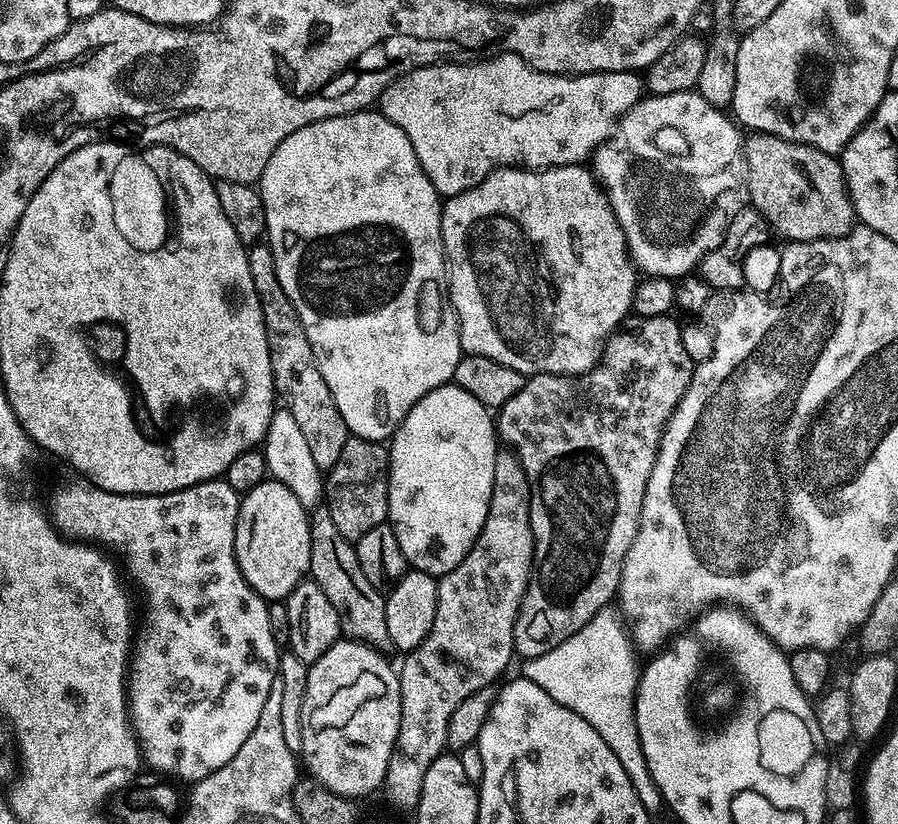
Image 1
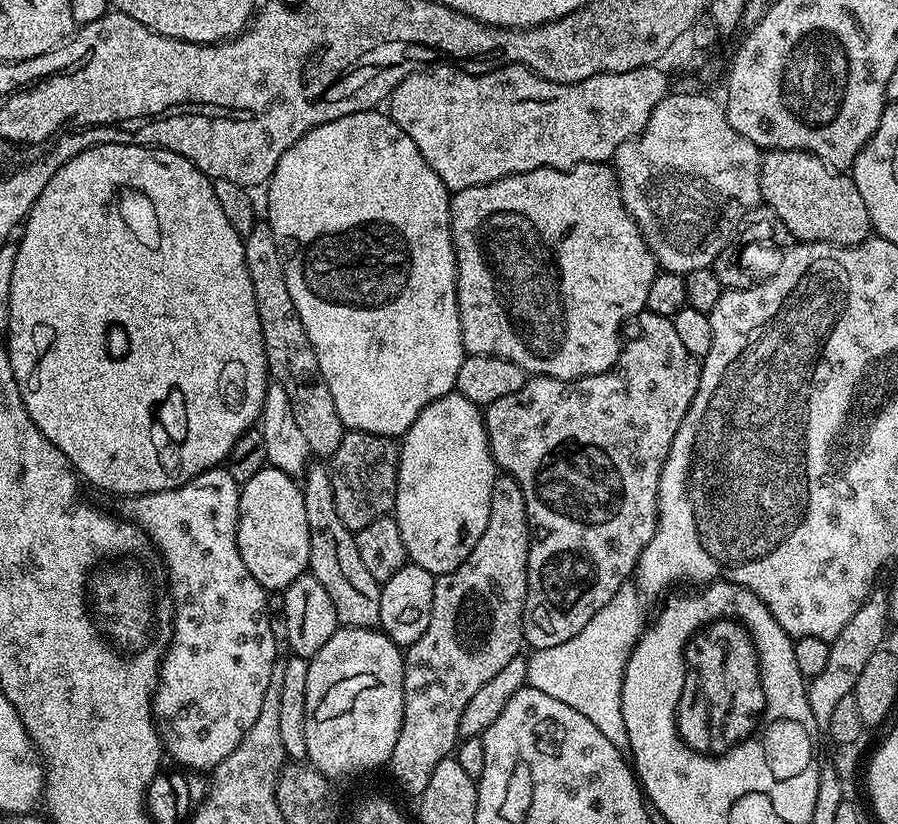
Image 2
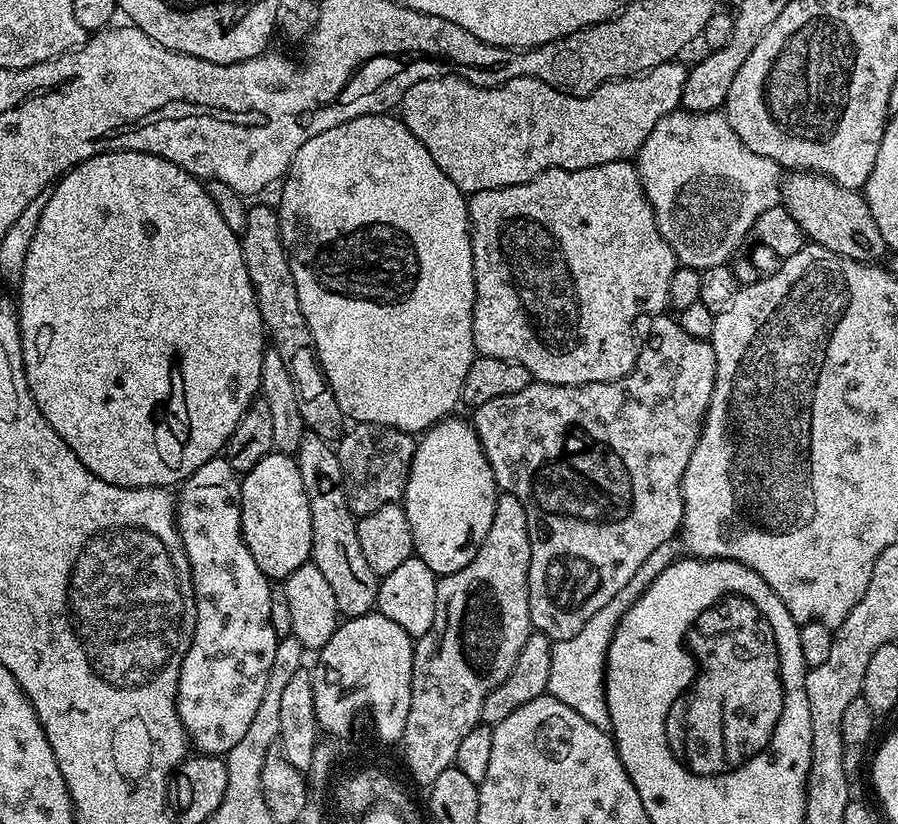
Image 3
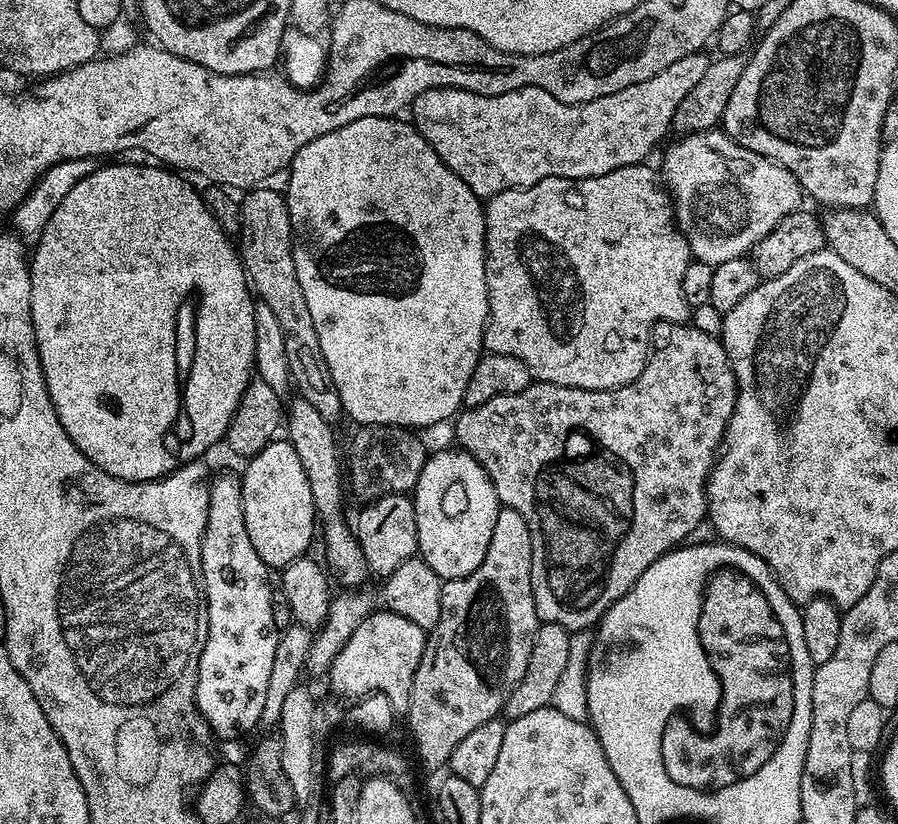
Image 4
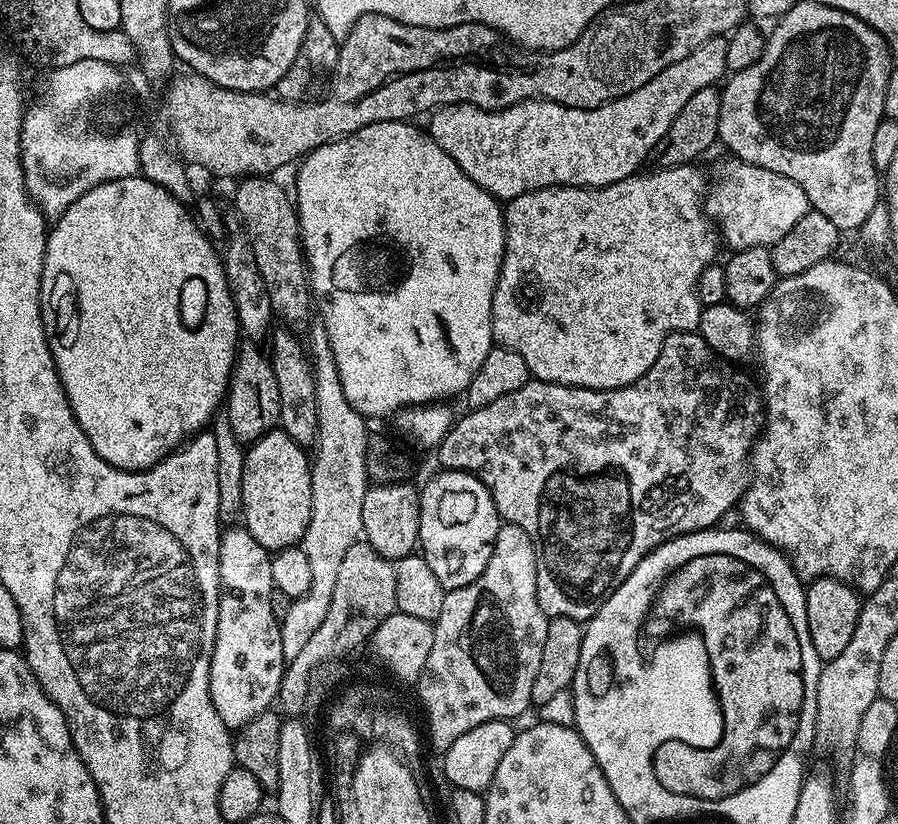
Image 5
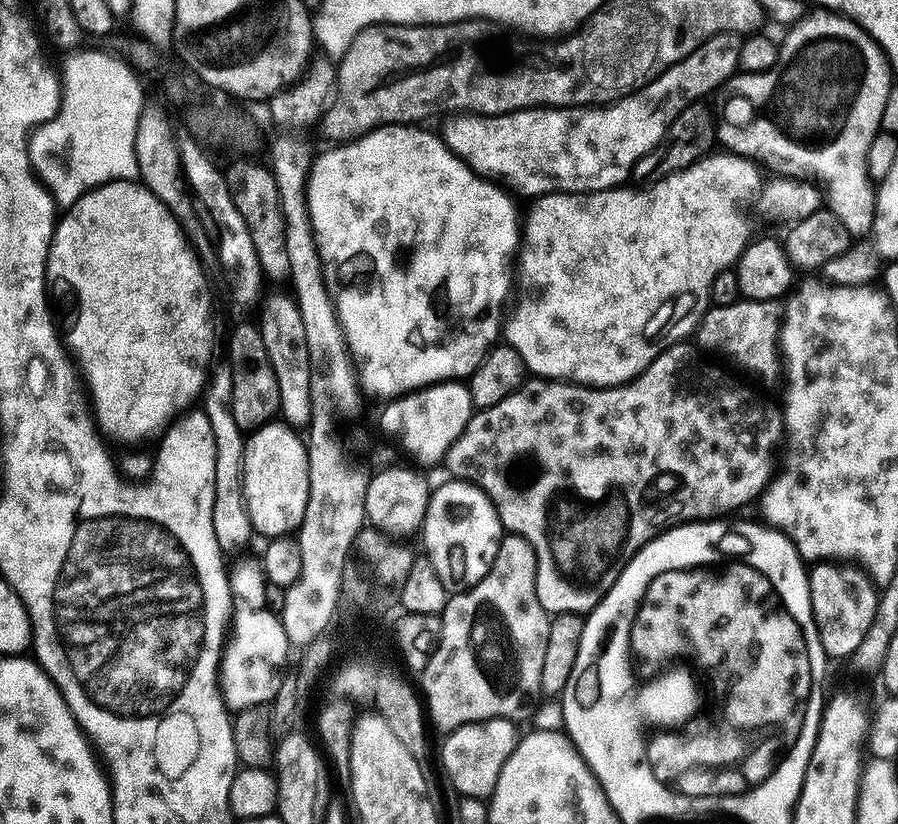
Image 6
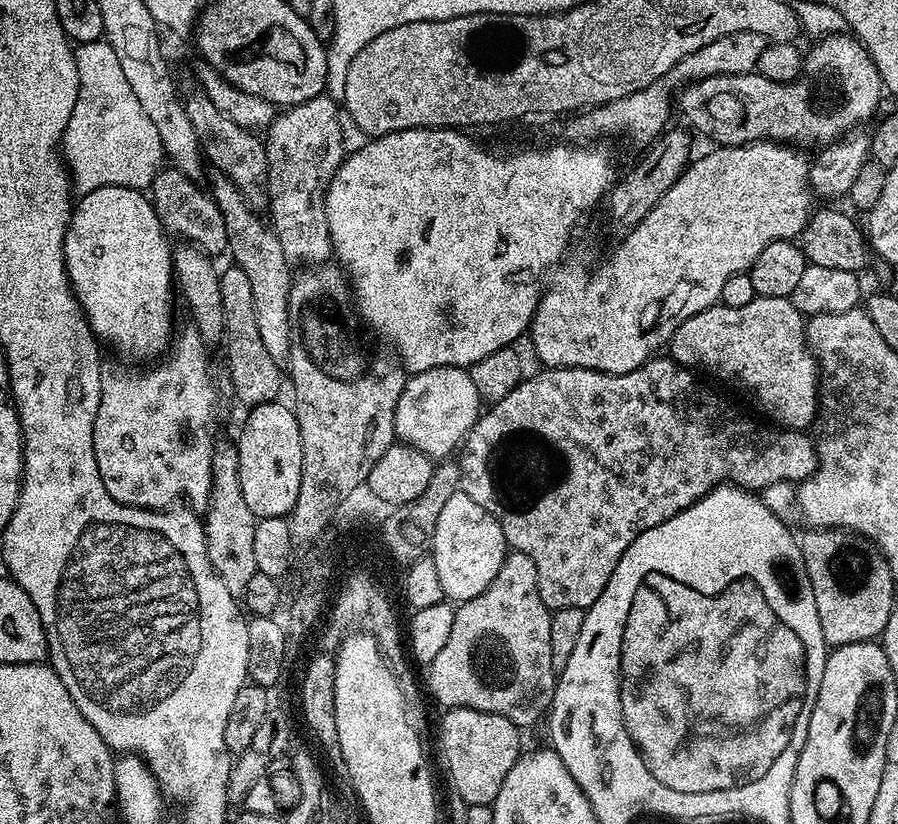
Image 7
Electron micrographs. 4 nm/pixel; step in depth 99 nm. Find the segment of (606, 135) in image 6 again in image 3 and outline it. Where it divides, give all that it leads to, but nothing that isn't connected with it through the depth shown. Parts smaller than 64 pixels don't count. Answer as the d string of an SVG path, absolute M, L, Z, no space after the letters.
M680 62L660 64L639 76L607 80L588 96L568 96L557 88L546 86L538 78L514 78L496 88L479 88L460 76L435 76L414 82L398 105L399 119L430 150L430 158L438 162L438 170L465 194L505 188L530 182L547 168L593 168L606 162L627 160L646 142L650 130L666 114L680 108L682 90L686 86L688 68Z

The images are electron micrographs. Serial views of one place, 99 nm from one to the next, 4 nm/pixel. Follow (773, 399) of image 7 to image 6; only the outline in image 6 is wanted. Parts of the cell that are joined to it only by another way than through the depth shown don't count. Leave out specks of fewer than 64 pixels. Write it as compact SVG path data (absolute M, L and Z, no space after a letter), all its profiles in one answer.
M741 298L730 306L709 307L694 333L694 340L704 348L721 348L730 359L736 360L738 367L753 372L758 379L772 380L782 372L780 329L783 319L784 308L780 300Z

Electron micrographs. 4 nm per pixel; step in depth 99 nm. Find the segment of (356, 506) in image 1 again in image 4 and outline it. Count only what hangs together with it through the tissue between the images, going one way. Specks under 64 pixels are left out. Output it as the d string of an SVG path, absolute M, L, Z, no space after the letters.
M366 424L355 429L346 448L346 480L350 492L371 502L383 496L399 496L413 491L430 452L424 449L415 431L397 428L395 424Z

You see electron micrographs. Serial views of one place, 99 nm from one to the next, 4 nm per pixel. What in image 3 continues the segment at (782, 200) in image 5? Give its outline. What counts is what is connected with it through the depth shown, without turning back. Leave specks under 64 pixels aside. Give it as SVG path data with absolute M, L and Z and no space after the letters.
M677 110L666 114L650 130L646 142L636 151L636 170L640 175L642 190L654 210L654 218L662 238L674 250L677 261L685 268L705 269L728 264L732 251L749 239L758 214L781 203L780 181L782 169L770 158L754 154L730 126L723 111L686 112Z

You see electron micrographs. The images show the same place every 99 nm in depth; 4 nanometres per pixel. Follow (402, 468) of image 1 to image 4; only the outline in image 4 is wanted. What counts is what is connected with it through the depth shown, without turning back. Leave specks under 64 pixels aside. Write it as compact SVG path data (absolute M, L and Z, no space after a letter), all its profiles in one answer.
M451 447L445 452L433 451L429 455L412 496L412 505L416 511L419 559L424 560L426 566L430 566L430 570L440 576L441 581L461 580L482 566L482 558L486 558L486 550L490 546L490 534L494 534L494 522L502 507L484 467L469 452Z

